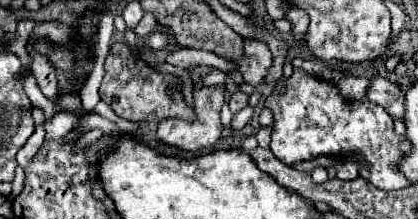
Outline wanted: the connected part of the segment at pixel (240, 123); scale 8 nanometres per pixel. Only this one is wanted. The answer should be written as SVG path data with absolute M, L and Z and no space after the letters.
M247 106L238 113L236 113L231 121L230 127L233 131L242 130L245 125L252 119L254 108Z

